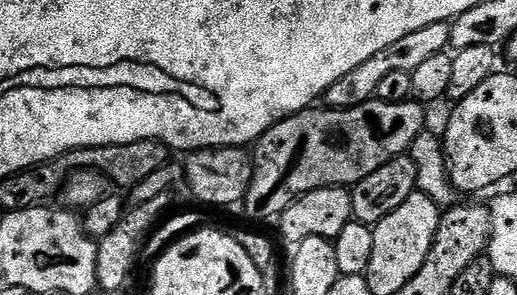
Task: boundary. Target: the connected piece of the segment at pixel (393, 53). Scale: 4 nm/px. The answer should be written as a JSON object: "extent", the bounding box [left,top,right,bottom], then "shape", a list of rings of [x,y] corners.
{"extent":[325,22,451,108],"shape":[[[433,22],[433,26],[425,26],[425,30],[413,30],[413,34],[405,34],[401,42],[397,42],[392,48],[387,48],[381,54],[373,54],[369,62],[361,62],[357,70],[349,70],[345,78],[337,78],[333,86],[325,93],[325,104],[328,108],[352,108],[358,104],[364,104],[375,99],[377,86],[387,75],[393,74],[393,70],[405,70],[412,72],[421,66],[421,62],[433,58],[433,54],[441,54],[451,48],[451,25],[448,22]]]}

